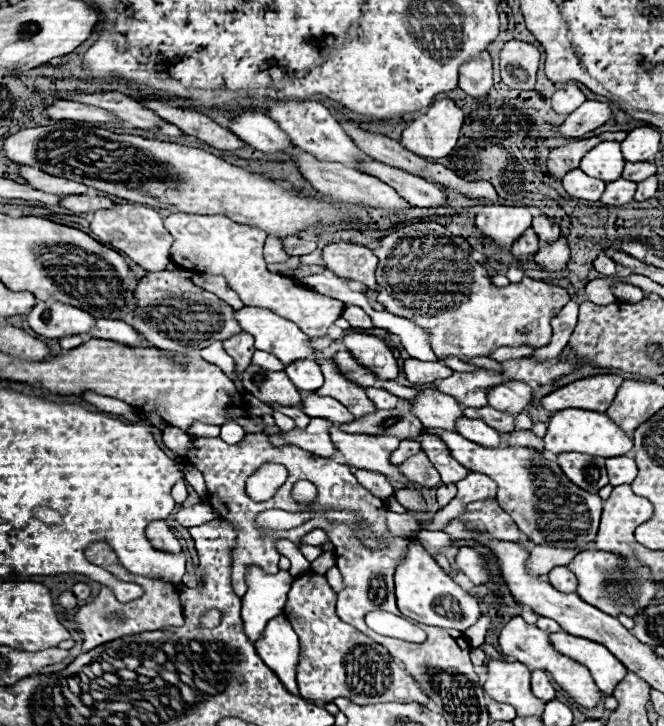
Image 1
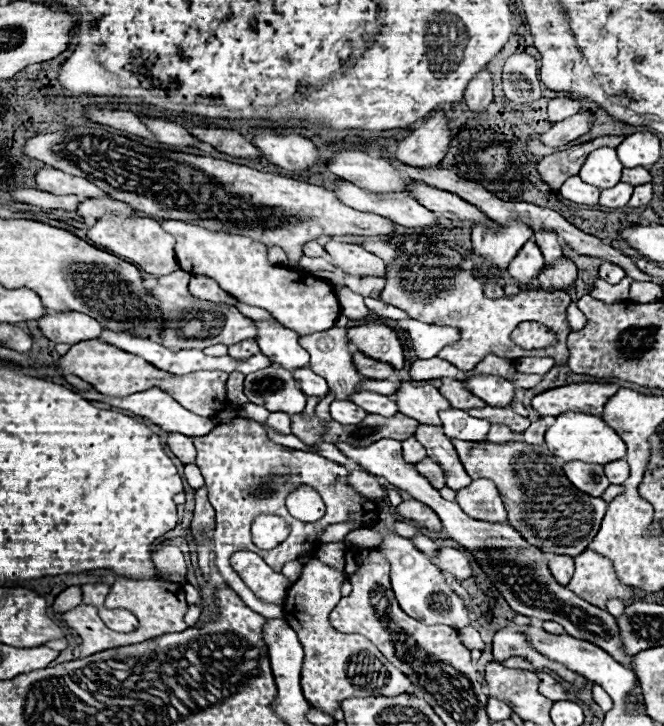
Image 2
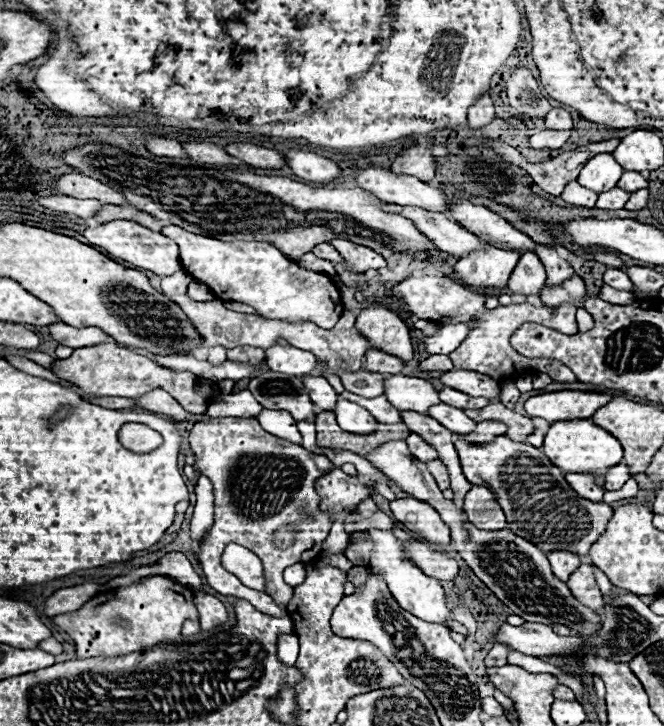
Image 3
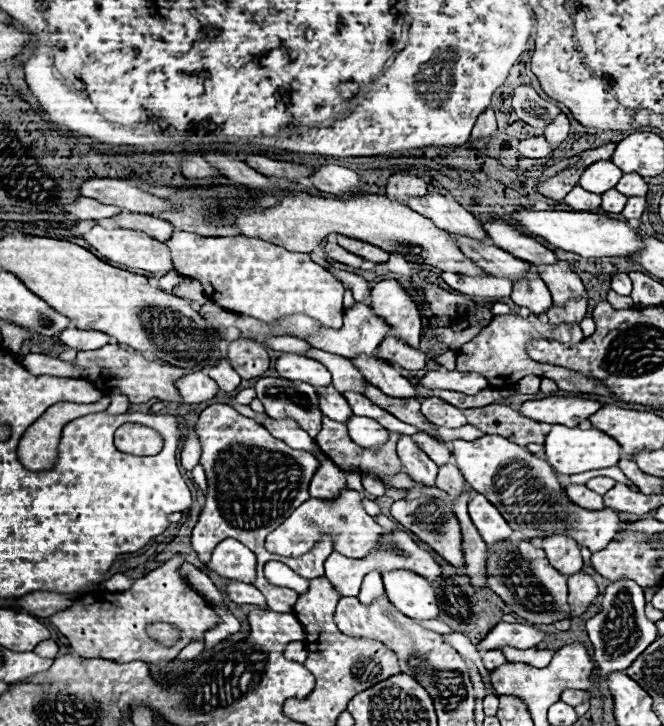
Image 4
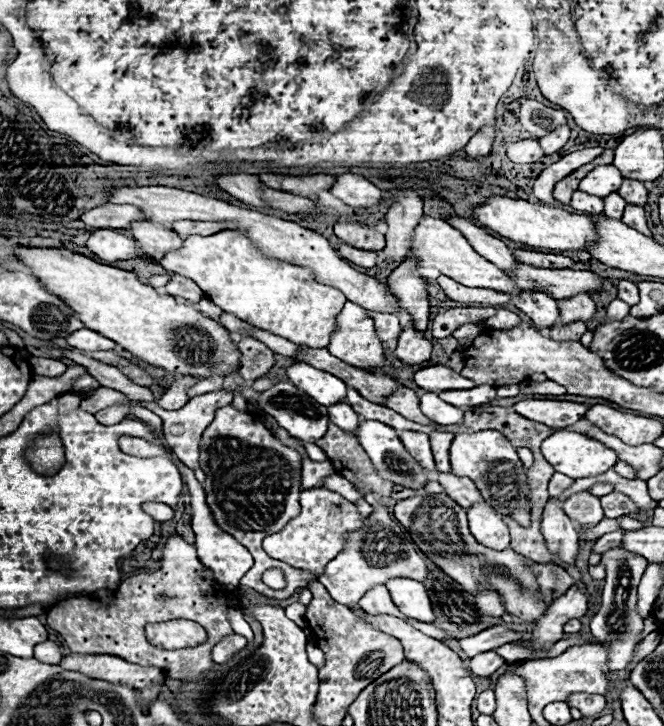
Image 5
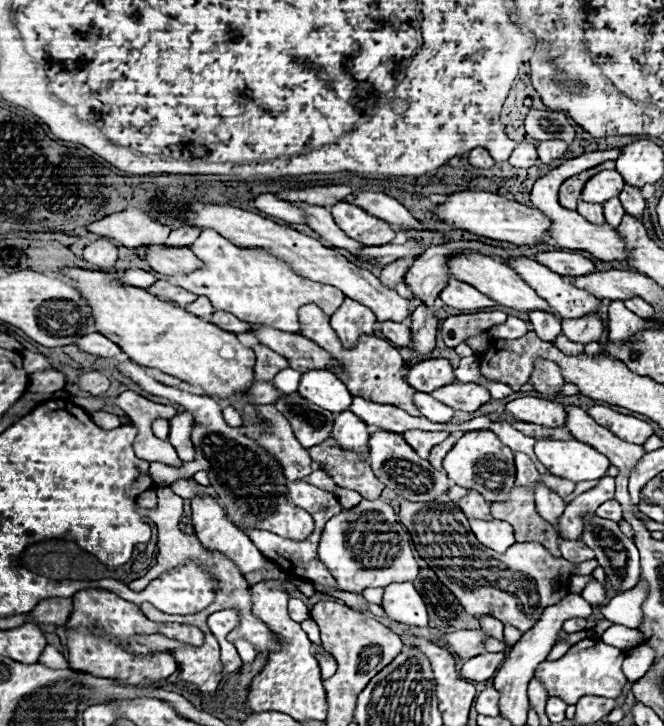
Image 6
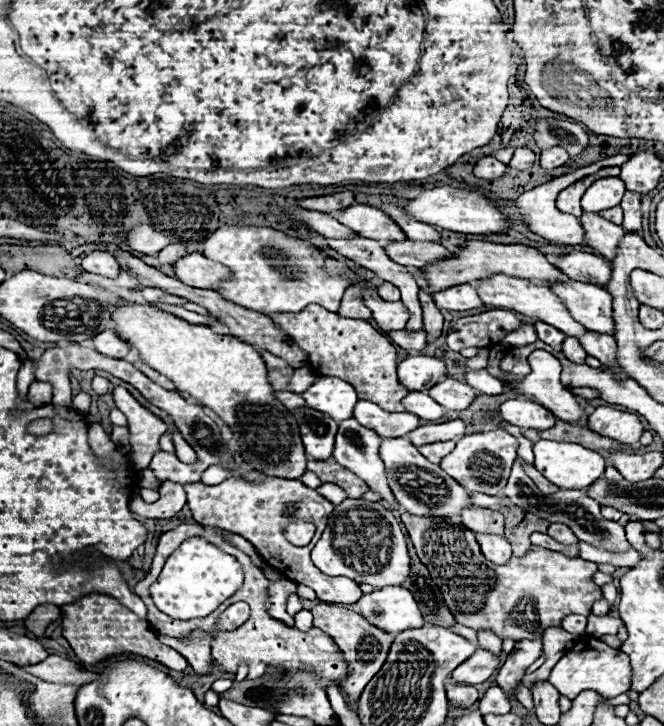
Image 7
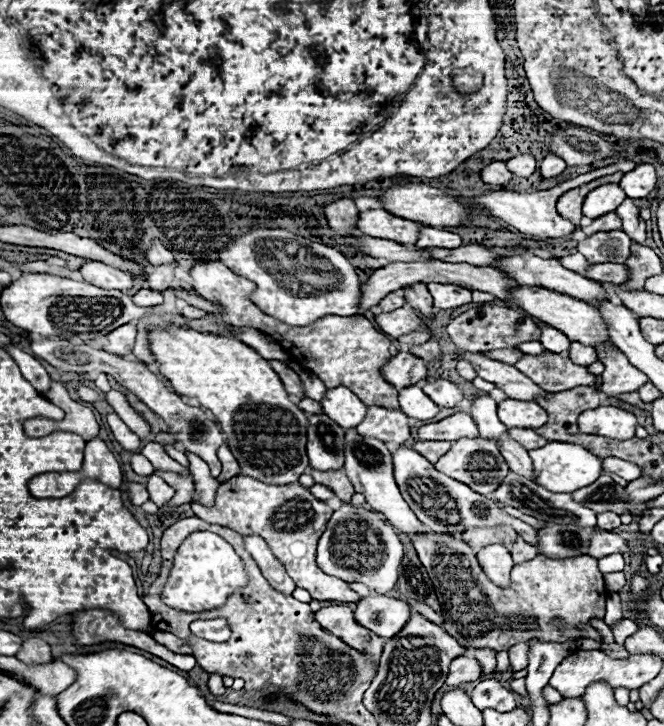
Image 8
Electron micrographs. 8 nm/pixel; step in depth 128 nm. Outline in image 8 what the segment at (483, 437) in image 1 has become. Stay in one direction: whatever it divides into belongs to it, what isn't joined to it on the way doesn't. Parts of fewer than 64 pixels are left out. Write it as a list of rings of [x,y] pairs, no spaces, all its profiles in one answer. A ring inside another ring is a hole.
[[[408,386],[400,390],[400,408],[402,412],[406,412],[406,416],[416,420],[430,420],[440,410],[418,386]]]

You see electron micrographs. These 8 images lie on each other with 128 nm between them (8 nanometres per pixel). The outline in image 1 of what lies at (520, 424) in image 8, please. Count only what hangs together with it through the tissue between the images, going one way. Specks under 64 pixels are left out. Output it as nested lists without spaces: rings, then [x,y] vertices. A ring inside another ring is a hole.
[[[598,374],[582,378],[544,396],[542,406],[552,414],[566,408],[606,412],[622,382],[624,378],[620,374]]]

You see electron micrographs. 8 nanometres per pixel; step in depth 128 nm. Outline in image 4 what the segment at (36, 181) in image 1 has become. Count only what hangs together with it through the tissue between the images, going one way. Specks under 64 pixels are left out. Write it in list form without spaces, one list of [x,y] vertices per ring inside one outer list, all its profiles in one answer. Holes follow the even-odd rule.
[[[90,178],[78,186],[82,196],[90,196],[102,204],[120,206],[122,210],[138,212],[138,214],[160,214],[162,210],[170,210],[166,200],[150,196],[138,190],[134,184],[116,178]]]

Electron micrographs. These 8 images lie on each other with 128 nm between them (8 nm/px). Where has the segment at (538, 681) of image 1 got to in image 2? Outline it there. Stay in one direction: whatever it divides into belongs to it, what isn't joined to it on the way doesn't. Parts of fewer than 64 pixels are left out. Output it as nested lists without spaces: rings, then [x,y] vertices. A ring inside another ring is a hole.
[[[538,672],[538,678],[540,678],[540,692],[542,692],[542,696],[546,696],[548,700],[552,700],[552,702],[556,702],[556,700],[566,700],[566,692],[564,692],[564,688],[550,676],[550,674],[546,674],[546,672]]]

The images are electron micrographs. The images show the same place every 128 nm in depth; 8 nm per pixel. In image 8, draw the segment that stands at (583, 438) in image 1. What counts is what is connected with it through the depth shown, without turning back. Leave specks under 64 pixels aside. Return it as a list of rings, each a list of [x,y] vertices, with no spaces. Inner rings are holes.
[[[548,442],[540,448],[530,450],[530,458],[534,462],[536,482],[550,492],[574,492],[578,488],[584,488],[586,484],[596,482],[602,476],[602,458],[594,456],[580,444]]]

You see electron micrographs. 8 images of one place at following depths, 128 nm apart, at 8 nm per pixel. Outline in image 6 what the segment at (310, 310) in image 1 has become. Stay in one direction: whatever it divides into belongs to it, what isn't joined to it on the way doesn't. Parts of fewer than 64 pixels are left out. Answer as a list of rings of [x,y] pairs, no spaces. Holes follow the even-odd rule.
[[[204,230],[190,250],[202,260],[202,268],[190,274],[176,274],[174,282],[198,296],[208,296],[216,310],[230,312],[244,322],[270,326],[282,332],[298,334],[298,310],[306,304],[316,304],[326,316],[332,316],[344,302],[344,294],[328,284],[310,282],[296,276],[282,260],[260,250],[246,250],[234,246],[216,230]]]

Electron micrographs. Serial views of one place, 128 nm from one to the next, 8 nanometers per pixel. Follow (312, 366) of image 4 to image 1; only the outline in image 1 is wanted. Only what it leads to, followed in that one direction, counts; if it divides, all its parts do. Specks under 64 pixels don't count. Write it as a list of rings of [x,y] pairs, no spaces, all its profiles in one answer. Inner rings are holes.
[[[244,306],[234,312],[234,318],[244,332],[256,338],[256,348],[278,356],[284,364],[294,360],[314,358],[310,338],[290,320],[266,310]]]

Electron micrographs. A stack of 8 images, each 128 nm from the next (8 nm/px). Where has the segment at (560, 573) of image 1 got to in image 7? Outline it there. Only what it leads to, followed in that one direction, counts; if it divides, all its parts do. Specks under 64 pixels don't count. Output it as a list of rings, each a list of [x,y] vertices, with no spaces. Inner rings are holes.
[[[522,462],[524,464],[524,470],[526,470],[526,474],[536,482],[536,486],[540,488],[540,492],[542,494],[554,494],[554,492],[558,492],[560,488],[556,486],[556,484],[550,484],[550,480],[546,480],[534,466],[530,466],[530,464],[526,464],[526,462]]]

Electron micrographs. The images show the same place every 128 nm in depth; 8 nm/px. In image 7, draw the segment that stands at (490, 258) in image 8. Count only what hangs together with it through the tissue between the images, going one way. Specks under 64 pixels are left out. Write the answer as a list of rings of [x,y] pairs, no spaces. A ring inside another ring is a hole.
[[[400,240],[390,242],[384,246],[384,252],[388,258],[402,266],[416,266],[422,268],[424,264],[430,264],[438,258],[450,256],[452,252],[446,250],[442,244],[436,242],[416,242],[416,240]]]

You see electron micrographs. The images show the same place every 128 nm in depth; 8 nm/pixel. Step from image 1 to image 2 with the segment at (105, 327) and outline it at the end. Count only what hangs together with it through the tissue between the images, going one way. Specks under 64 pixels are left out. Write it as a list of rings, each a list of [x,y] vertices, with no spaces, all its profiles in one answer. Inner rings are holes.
[[[108,328],[102,330],[100,340],[106,340],[108,344],[114,344],[114,346],[118,346],[118,348],[130,352],[130,354],[142,356],[142,358],[150,360],[150,364],[154,364],[154,366],[158,366],[158,368],[162,368],[162,370],[166,370],[166,372],[174,372],[174,374],[190,374],[190,372],[206,370],[206,368],[218,368],[218,370],[228,372],[228,374],[230,374],[232,370],[240,370],[242,374],[250,374],[250,372],[256,372],[256,370],[262,370],[262,368],[272,366],[272,362],[270,362],[266,356],[262,356],[262,352],[258,352],[256,356],[252,356],[252,358],[248,358],[248,360],[242,360],[242,362],[232,360],[230,356],[212,358],[212,356],[204,356],[202,350],[170,350],[170,348],[164,348],[162,344],[152,342],[152,340],[146,338],[146,336],[136,336],[136,334],[132,334],[132,332],[114,332],[114,330],[108,330]]]

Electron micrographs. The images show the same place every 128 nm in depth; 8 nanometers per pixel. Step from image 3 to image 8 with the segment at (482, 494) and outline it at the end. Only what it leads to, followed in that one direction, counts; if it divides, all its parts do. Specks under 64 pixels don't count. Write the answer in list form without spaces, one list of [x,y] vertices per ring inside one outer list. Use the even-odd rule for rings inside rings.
[[[490,544],[484,546],[478,552],[478,562],[482,566],[482,570],[486,572],[486,576],[498,584],[498,586],[508,586],[508,576],[510,576],[510,568],[512,568],[512,558],[510,552],[502,546],[502,544]]]

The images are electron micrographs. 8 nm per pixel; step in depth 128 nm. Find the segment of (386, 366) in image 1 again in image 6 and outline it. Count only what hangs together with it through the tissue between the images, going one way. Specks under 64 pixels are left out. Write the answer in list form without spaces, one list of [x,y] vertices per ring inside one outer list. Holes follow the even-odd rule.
[[[450,242],[440,246],[428,246],[404,274],[404,284],[410,288],[414,298],[418,298],[428,310],[432,310],[434,300],[448,284],[450,276],[446,272],[446,260],[456,250],[478,250],[486,256],[508,256],[508,250],[494,248],[482,242]]]

